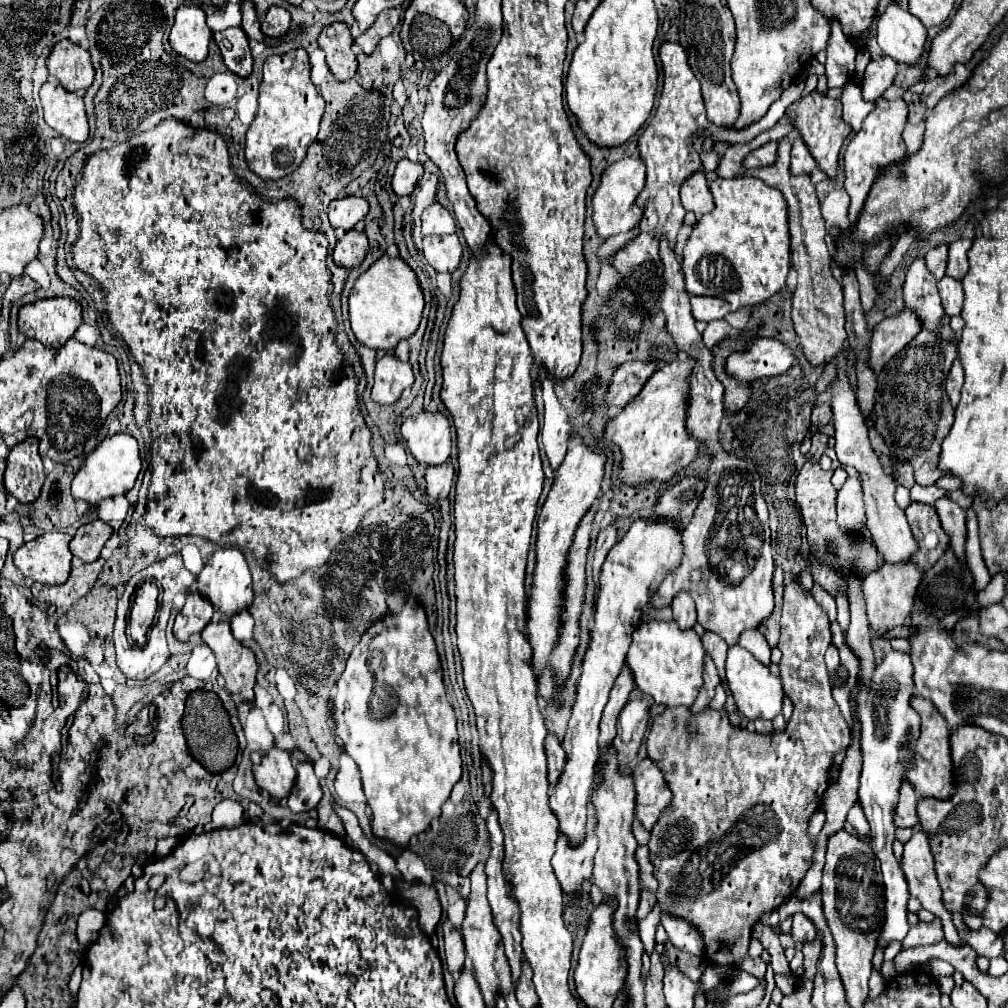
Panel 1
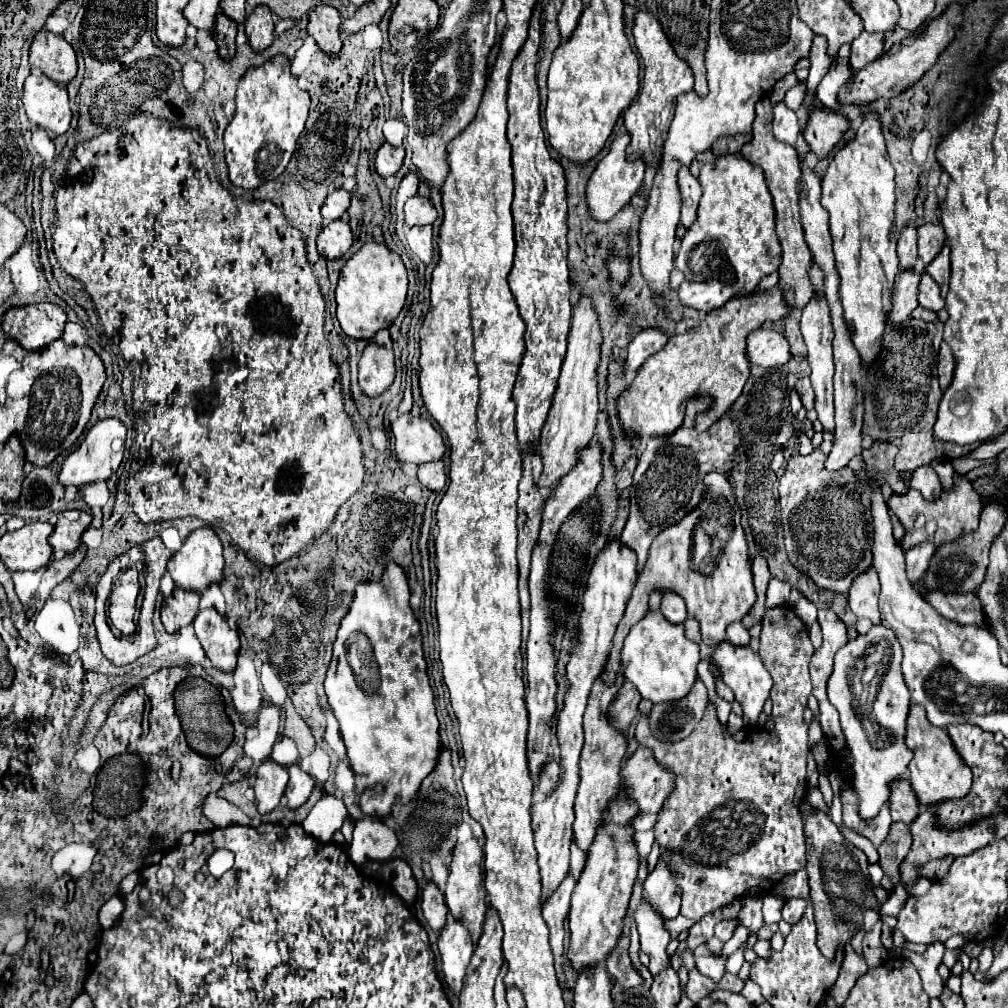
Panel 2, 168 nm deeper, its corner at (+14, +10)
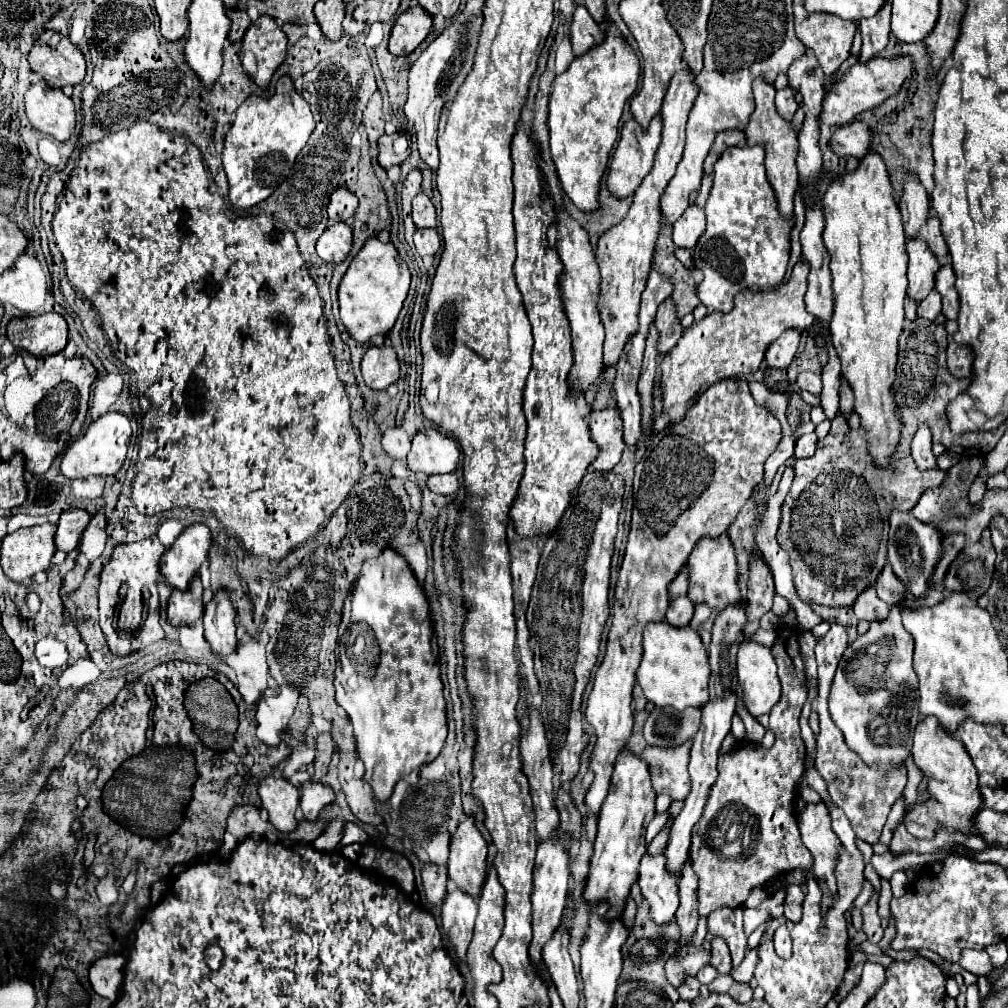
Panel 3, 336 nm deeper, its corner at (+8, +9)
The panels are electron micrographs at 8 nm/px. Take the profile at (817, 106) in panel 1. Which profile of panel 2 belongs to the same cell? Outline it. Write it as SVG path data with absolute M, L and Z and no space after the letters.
M813 106L809 108L809 124L803 132L811 152L817 154L817 158L825 158L843 138L843 134L851 128L849 120L837 112L827 112L825 108Z

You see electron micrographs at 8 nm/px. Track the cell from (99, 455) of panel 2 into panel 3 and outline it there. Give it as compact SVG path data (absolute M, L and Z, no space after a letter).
M115 411L101 415L85 429L83 435L79 435L67 445L67 451L61 461L61 473L67 479L81 479L89 475L99 475L99 477L115 475L125 461L129 449L129 437L131 437L131 425L127 415Z

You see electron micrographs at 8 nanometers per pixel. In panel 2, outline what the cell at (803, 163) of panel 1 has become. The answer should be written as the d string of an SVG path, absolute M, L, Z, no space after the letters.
M785 102L775 104L773 114L775 114L775 118L773 118L773 134L775 134L775 138L795 146L797 136L801 134L801 126L799 126L797 114L793 110L789 110L785 106Z

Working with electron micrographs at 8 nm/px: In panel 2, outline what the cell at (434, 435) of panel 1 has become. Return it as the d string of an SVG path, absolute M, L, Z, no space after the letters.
M403 414L395 418L391 430L395 434L395 454L401 462L437 462L445 454L443 436L427 418Z

